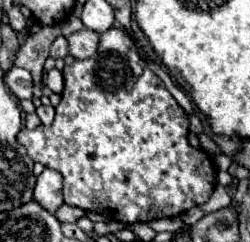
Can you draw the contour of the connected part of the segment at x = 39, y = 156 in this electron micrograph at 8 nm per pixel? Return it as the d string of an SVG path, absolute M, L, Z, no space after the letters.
M112 27L112 29L108 29L106 33L100 35L100 47L98 47L96 55L92 55L92 57L88 57L84 61L74 61L72 65L66 65L62 73L64 73L64 91L62 91L62 101L56 107L56 117L54 117L52 125L38 125L32 131L24 127L18 133L16 139L18 139L18 143L22 143L26 147L28 155L34 161L42 163L48 169L58 171L64 177L62 195L64 195L66 205L80 207L84 211L94 211L94 213L100 213L100 215L104 215L108 219L114 219L114 221L120 221L120 223L138 223L138 221L150 223L152 219L178 217L178 215L186 213L186 209L198 207L198 205L202 205L202 203L206 203L210 199L210 195L214 191L214 185L216 185L216 175L218 175L214 161L202 149L194 149L188 143L188 117L186 117L184 109L170 95L170 91L162 83L162 79L154 71L150 71L150 67L140 59L140 55L136 53L134 43L130 41L130 37L120 27Z

